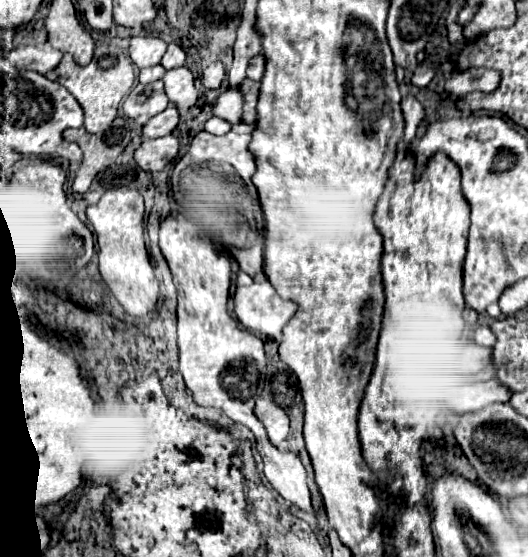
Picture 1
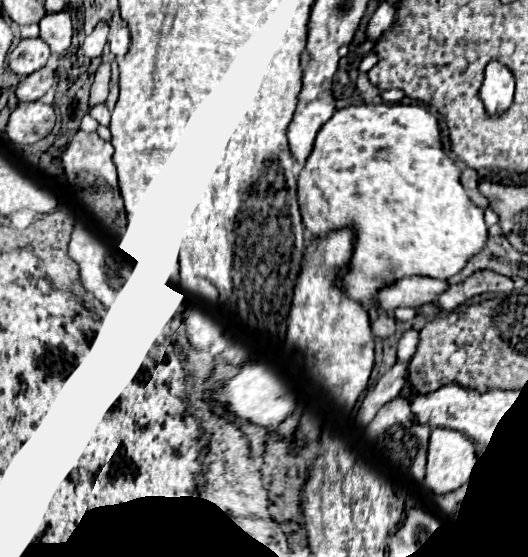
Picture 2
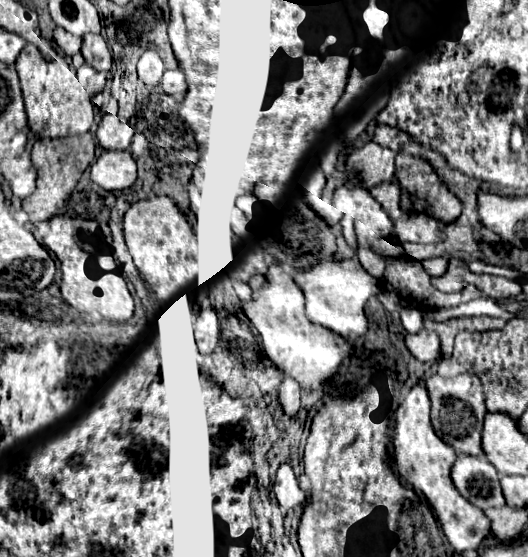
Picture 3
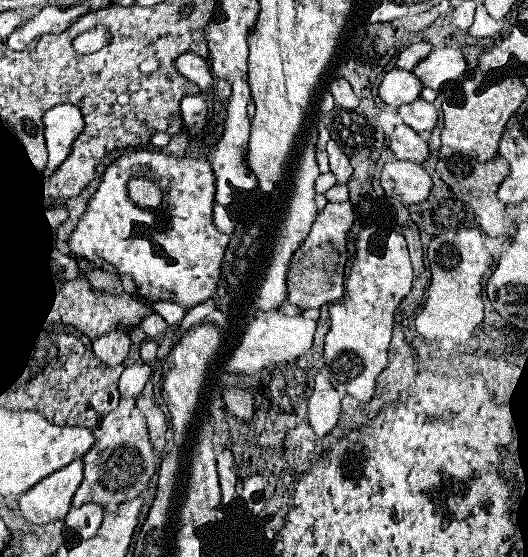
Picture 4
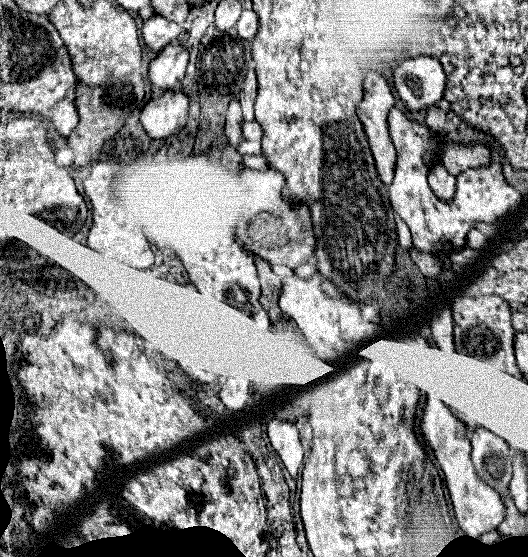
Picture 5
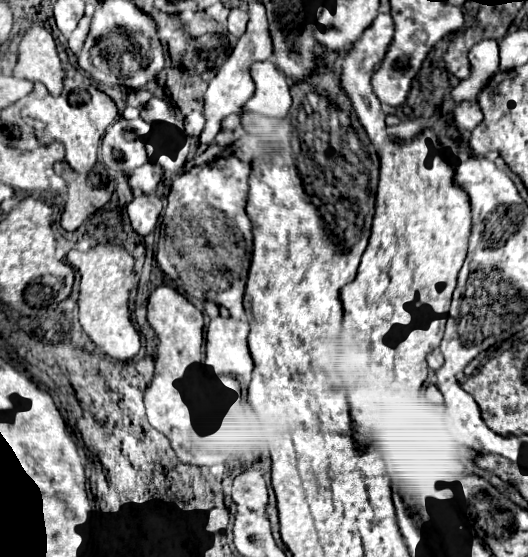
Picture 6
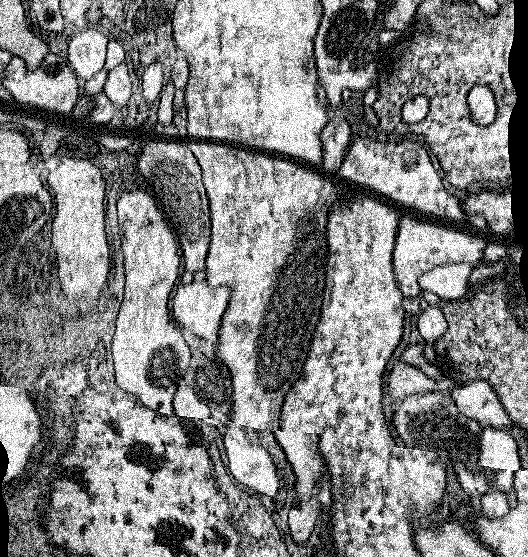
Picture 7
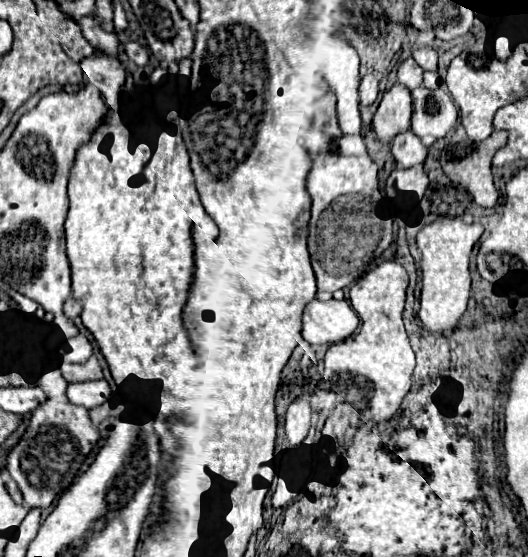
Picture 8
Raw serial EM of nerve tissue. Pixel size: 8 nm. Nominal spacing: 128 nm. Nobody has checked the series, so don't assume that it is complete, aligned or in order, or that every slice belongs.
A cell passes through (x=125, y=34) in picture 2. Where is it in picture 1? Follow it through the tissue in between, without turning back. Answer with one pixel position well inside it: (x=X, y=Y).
(x=257, y=66)

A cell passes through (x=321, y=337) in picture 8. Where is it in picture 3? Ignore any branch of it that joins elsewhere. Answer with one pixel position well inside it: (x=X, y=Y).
(x=312, y=354)

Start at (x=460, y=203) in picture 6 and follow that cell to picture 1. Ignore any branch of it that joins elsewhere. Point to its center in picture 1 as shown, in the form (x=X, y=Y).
(x=425, y=227)

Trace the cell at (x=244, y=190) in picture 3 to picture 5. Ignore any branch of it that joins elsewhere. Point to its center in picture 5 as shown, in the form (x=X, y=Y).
(x=248, y=95)

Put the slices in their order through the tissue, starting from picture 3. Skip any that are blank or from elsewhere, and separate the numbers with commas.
3, 5, 4, 2, 7, 1, 8, 6

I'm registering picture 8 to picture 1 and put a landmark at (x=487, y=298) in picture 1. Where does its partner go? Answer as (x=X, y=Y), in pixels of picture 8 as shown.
(x=52, y=300)

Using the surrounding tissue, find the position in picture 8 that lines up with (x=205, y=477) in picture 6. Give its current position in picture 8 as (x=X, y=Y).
(x=338, y=414)

